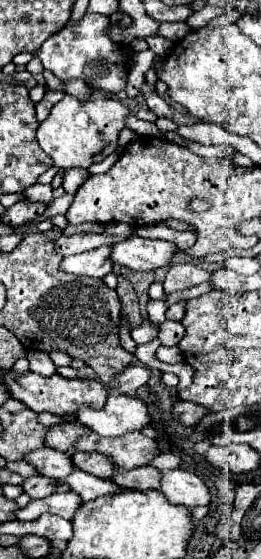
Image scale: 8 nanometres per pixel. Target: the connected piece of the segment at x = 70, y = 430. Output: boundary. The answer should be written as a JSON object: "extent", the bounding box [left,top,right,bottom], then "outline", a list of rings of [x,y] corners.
{"extent":[45,422,91,456],"outline":[[[67,422],[63,426],[51,426],[47,430],[45,444],[73,456],[77,452],[77,450],[73,450],[73,442],[77,442],[77,438],[81,438],[81,434],[91,434],[91,430],[85,428],[81,422]]]}

